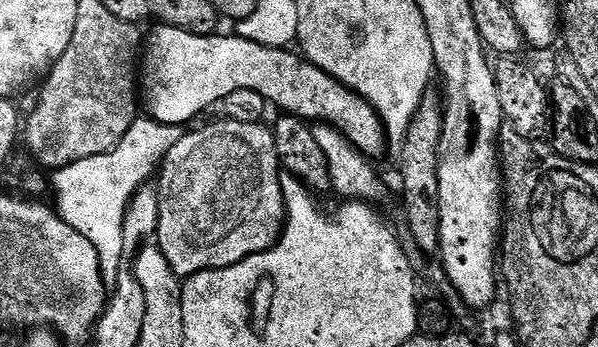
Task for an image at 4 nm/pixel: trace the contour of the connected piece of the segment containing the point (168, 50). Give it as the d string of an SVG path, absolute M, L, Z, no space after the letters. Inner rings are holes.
M157 25L143 47L143 58L139 63L139 87L142 92L149 94L148 114L159 123L166 123L172 127L189 125L200 111L208 109L212 103L220 104L227 97L227 93L235 93L235 89L255 89L270 104L273 103L284 114L296 115L301 120L327 123L339 133L343 133L351 145L362 155L374 157L381 155L387 148L385 124L381 116L362 95L357 95L347 89L335 77L323 73L315 64L292 50L283 47L264 47L255 41L239 38L235 33L221 35L196 35L178 27Z

